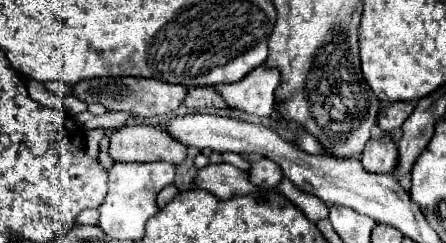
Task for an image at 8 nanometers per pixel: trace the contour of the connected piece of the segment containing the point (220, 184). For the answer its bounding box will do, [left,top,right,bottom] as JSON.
[194,164,258,200]

